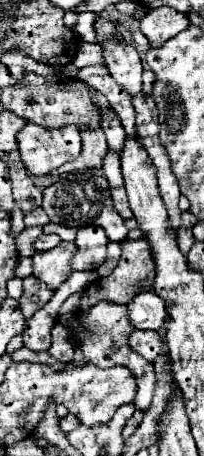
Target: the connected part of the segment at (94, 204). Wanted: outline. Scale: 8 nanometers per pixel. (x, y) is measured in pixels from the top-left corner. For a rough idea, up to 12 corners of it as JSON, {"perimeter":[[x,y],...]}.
{"perimeter":[[102,170],[44,190],[62,226],[96,224],[114,242],[128,234]]}

